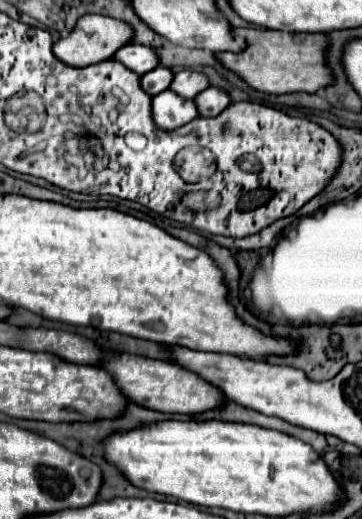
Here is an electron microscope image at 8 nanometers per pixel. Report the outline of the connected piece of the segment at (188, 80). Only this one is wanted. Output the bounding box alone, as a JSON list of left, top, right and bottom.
[169,71,209,99]

